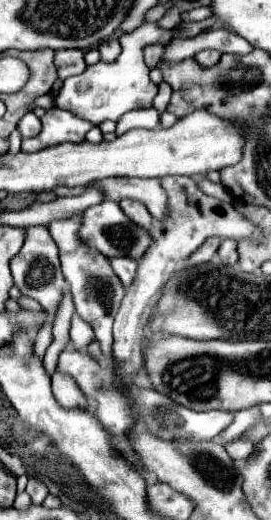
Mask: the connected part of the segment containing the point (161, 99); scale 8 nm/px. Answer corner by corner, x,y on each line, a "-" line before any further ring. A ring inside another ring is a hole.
162,82
158,88
160,88
160,90
158,90
156,98
154,98
154,108
162,114
162,112
166,110
168,102
170,102
170,94
172,94
172,90
170,90
170,86
168,86
166,82

